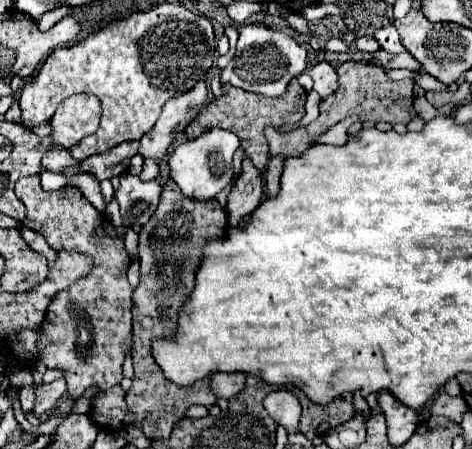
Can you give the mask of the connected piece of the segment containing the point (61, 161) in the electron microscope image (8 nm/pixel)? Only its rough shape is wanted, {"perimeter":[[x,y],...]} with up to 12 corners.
{"perimeter":[[55,148],[47,152],[42,165],[49,171],[62,174],[66,168],[79,162],[69,150]]}

